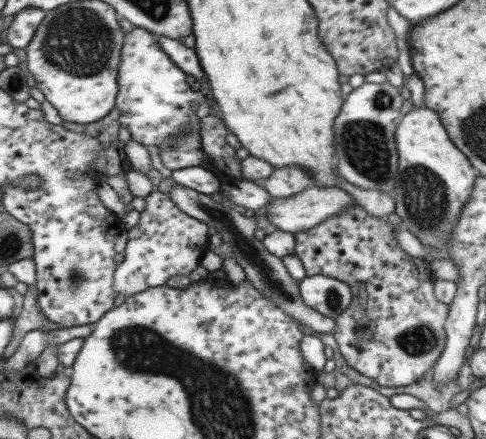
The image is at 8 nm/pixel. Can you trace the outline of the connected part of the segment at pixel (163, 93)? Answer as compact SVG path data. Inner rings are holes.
M135 27L130 33L124 35L123 47L121 47L121 63L119 63L119 73L117 73L117 97L115 108L121 110L119 122L125 131L131 133L133 140L142 143L144 146L153 149L161 145L165 139L177 135L179 131L187 129L187 133L195 131L201 132L201 125L191 124L198 122L203 117L219 114L218 105L213 97L203 96L201 90L193 91L187 74L175 65L169 55L159 47L156 35L147 29Z

